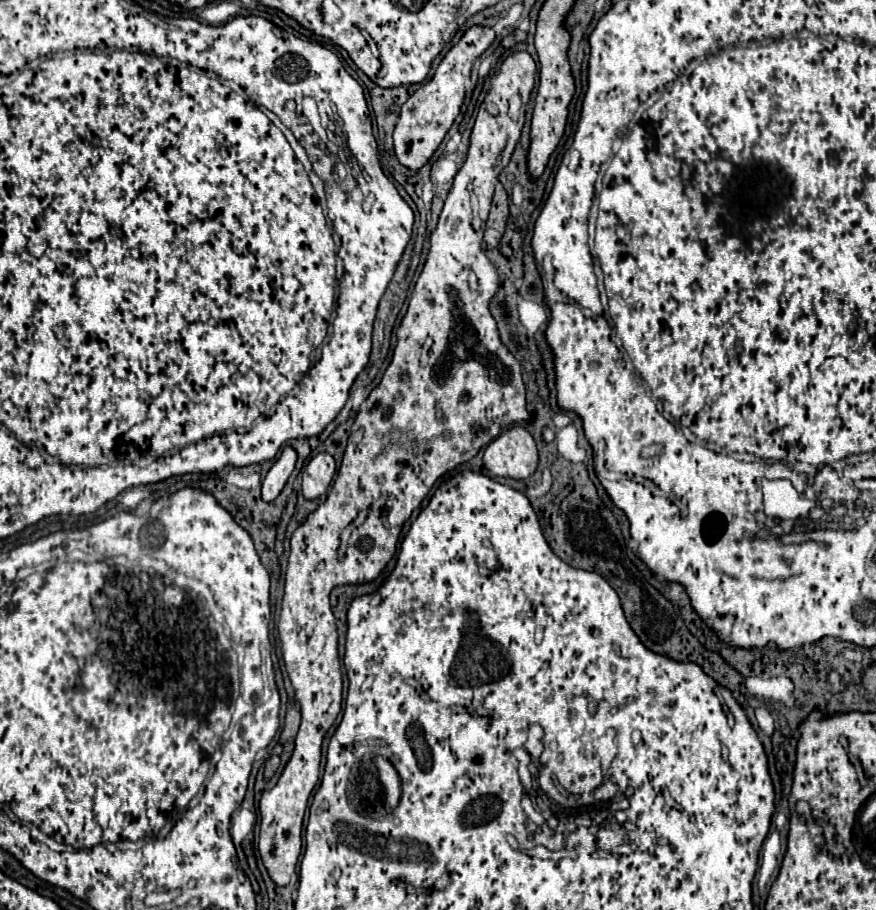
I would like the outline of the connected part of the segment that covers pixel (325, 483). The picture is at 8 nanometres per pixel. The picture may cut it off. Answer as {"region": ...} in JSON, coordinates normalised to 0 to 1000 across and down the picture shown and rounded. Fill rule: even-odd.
{"region":[[[363,497],[347,514],[347,527],[345,527],[347,547],[358,549],[372,543],[381,521],[384,521],[381,503],[374,497]]]}

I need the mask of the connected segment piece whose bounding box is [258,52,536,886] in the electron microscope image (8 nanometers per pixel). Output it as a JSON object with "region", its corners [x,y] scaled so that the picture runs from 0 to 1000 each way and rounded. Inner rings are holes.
{"region":[[[587,57],[573,68],[568,84],[562,88],[562,97],[546,121],[537,147],[532,176],[518,196],[516,209],[511,211],[500,248],[491,259],[491,277],[486,290],[475,308],[466,341],[452,363],[447,398],[441,404],[434,422],[413,442],[404,459],[390,512],[372,549],[356,565],[352,565],[347,576],[340,578],[331,591],[331,613],[326,624],[326,648],[322,659],[322,675],[317,681],[317,697],[322,705],[320,714],[326,738],[345,778],[345,796],[338,809],[336,829],[329,835],[317,862],[311,868],[304,868],[297,877],[295,927],[299,947],[317,974],[326,974],[338,956],[345,934],[347,892],[352,877],[365,855],[368,815],[374,800],[384,793],[384,787],[390,780],[390,729],[386,718],[384,679],[377,664],[379,646],[388,642],[427,637],[452,607],[452,596],[461,574],[482,554],[495,530],[518,512],[539,505],[548,492],[555,492],[559,484],[564,484],[587,464],[606,459],[599,447],[600,427],[595,403],[571,376],[564,349],[557,341],[559,327],[566,323],[568,303],[562,288],[550,277],[550,257],[564,213],[564,202],[568,200],[573,185],[582,178],[598,138],[596,119],[591,127],[582,127],[580,123],[582,108],[591,103],[596,112],[603,112],[610,97],[610,84],[610,64],[603,57]]]}

